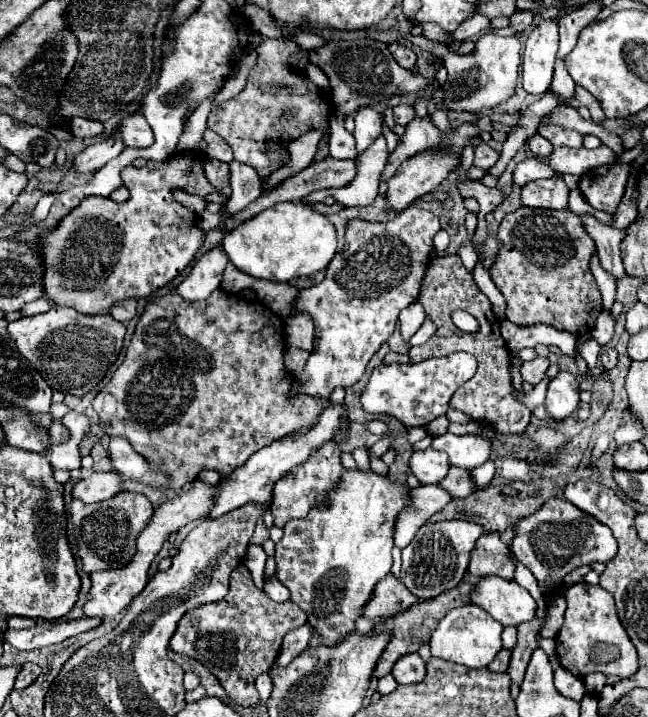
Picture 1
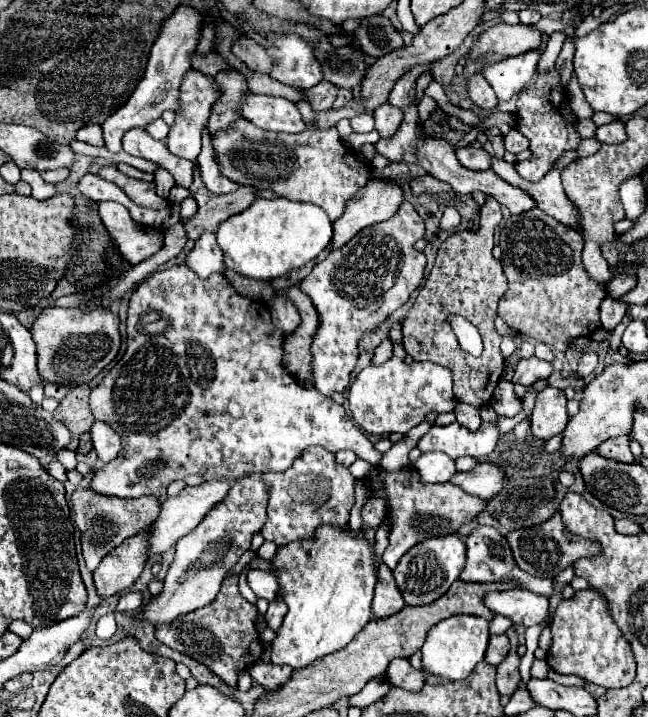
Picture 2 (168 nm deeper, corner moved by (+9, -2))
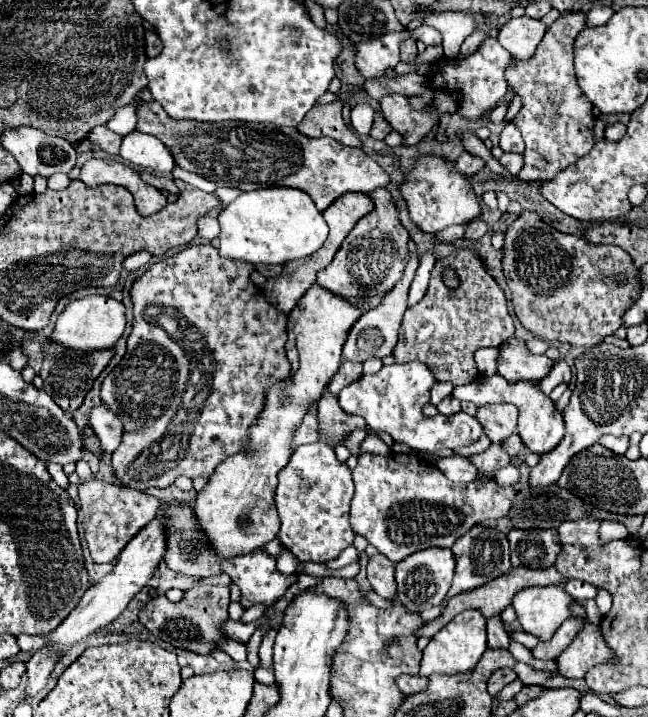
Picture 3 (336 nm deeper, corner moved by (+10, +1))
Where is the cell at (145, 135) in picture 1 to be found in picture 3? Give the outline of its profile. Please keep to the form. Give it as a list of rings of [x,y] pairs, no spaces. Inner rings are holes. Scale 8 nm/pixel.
[[[138,130],[124,136],[120,156],[124,160],[128,160],[140,168],[148,168],[148,170],[172,172],[176,168],[174,158],[170,156],[170,152],[166,152],[166,146],[158,138],[154,138],[150,134],[142,134]]]

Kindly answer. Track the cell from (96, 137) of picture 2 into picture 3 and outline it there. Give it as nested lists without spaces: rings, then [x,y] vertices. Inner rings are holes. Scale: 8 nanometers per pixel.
[[[98,126],[98,128],[94,128],[94,132],[90,132],[90,140],[98,142],[98,144],[102,146],[102,150],[108,152],[108,154],[112,154],[112,156],[120,154],[122,136],[116,134],[116,132],[112,132],[112,130],[108,130],[106,126]]]

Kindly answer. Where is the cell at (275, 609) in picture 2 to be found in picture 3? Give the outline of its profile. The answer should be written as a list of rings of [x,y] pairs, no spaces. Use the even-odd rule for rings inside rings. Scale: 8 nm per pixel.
[[[270,630],[264,640],[262,640],[262,646],[260,646],[260,666],[262,668],[270,668],[272,666],[272,646],[274,646],[274,638],[276,638],[276,632]]]

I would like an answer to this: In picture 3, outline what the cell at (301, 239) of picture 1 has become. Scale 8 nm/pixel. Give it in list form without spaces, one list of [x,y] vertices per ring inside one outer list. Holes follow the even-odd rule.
[[[266,188],[242,192],[232,204],[222,208],[220,216],[220,254],[234,256],[250,264],[284,264],[296,258],[308,258],[322,248],[328,228],[322,212],[296,188]]]

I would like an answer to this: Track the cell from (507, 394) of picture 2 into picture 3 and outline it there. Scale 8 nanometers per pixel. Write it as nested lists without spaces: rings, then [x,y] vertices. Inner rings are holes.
[[[394,364],[384,366],[380,372],[372,376],[362,376],[340,392],[338,402],[344,412],[362,416],[368,428],[384,430],[394,438],[394,442],[406,444],[418,452],[436,452],[442,448],[470,446],[482,436],[480,422],[474,416],[466,416],[464,412],[458,412],[454,416],[436,414],[432,418],[422,414],[421,395],[430,396],[430,388],[436,382],[434,374],[424,364]]]

